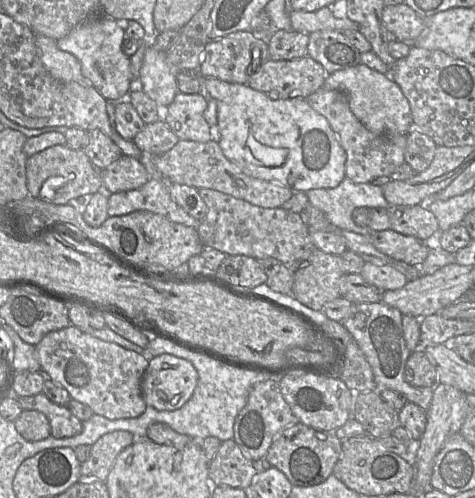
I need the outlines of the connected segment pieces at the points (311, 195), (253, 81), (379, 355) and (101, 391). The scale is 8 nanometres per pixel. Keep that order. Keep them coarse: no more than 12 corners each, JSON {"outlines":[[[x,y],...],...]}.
{"outlines":[[[345,177],[306,191],[334,229],[370,235],[352,218],[358,207],[388,209],[382,187]],[[305,55],[268,60],[247,85],[271,99],[307,98],[324,67]],[[382,301],[352,303],[342,321],[377,389],[424,411],[433,387],[405,379],[403,314]],[[72,324],[35,349],[46,378],[94,414],[146,410],[149,360]]]}

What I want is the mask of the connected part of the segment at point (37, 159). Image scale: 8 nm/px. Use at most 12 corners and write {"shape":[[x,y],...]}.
{"shape":[[83,150],[27,158],[29,196],[64,205],[104,191]]}

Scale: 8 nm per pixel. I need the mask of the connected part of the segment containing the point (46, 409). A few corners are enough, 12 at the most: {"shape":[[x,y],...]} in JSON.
{"shape":[[42,392],[17,397],[22,410],[47,417],[51,436],[72,437],[83,422]]}

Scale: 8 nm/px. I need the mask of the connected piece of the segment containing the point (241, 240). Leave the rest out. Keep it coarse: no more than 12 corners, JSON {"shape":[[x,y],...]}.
{"shape":[[198,189],[204,248],[291,264],[315,248],[299,213]]}

